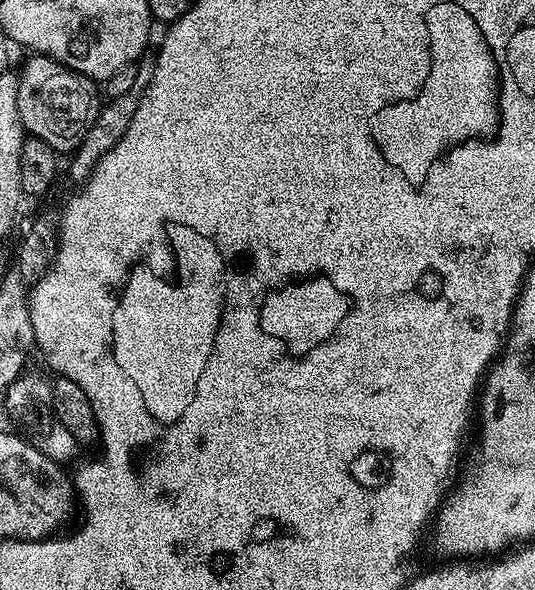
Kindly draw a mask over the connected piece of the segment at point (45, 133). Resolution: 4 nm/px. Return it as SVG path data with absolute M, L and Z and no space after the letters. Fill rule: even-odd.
M33 54L17 76L17 105L21 127L30 136L37 136L58 154L72 153L97 120L99 88L87 76L73 72L50 56Z

